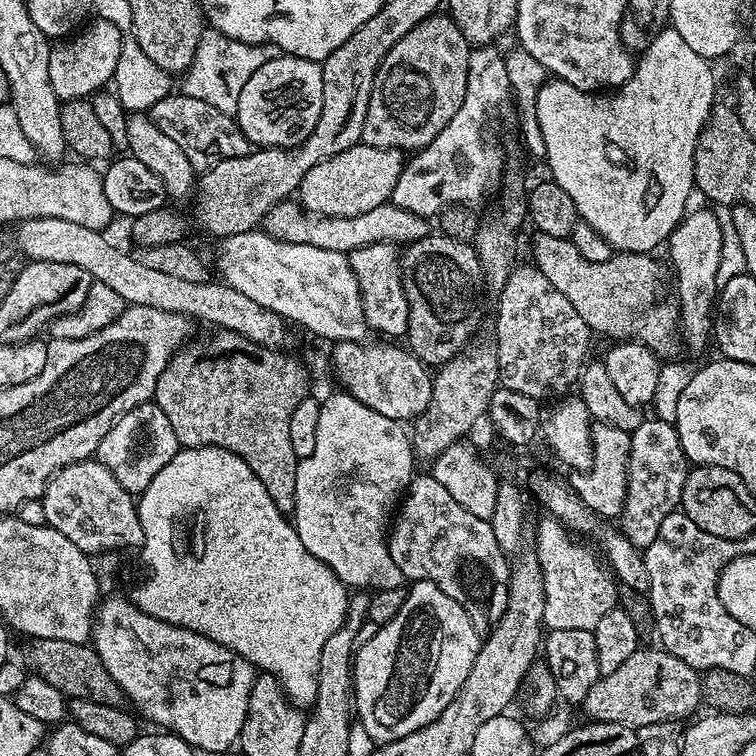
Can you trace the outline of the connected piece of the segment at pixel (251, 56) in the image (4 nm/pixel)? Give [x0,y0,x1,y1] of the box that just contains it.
[181,28,283,116]

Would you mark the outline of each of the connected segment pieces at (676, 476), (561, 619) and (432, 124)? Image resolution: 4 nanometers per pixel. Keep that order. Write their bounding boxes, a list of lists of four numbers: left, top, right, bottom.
[[624,418,690,517],[534,518,617,632],[362,14,470,150]]

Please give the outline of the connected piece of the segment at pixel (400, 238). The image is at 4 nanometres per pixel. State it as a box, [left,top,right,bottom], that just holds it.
[262,198,429,254]

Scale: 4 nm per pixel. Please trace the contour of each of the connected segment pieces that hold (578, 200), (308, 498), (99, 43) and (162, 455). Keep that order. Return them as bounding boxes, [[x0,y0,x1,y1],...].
[[536,28,718,253],[296,391,414,589],[50,20,124,100],[98,402,180,494]]

